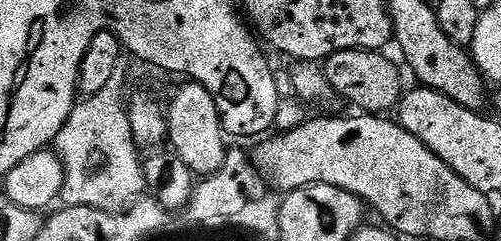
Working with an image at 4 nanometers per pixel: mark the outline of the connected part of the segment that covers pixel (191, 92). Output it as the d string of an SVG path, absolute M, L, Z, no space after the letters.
M183 81L175 91L175 96L165 107L167 117L168 140L175 139L176 156L181 157L195 173L218 171L219 166L227 161L228 140L222 127L222 117L218 113L217 101L209 89L199 82Z

